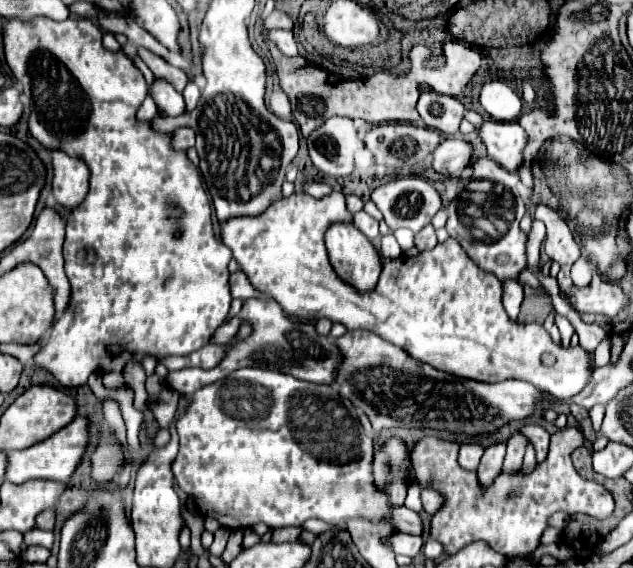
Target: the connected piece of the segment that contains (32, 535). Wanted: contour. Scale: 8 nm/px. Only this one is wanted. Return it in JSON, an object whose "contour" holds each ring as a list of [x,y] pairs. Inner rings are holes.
{"contour":[[[30,530],[23,534],[24,541],[27,546],[40,545],[51,550],[54,543],[54,535],[52,531]]]}

